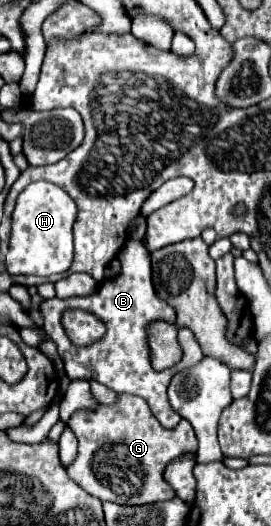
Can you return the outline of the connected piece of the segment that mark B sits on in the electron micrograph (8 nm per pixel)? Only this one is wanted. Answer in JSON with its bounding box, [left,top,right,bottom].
[41,239,205,429]

